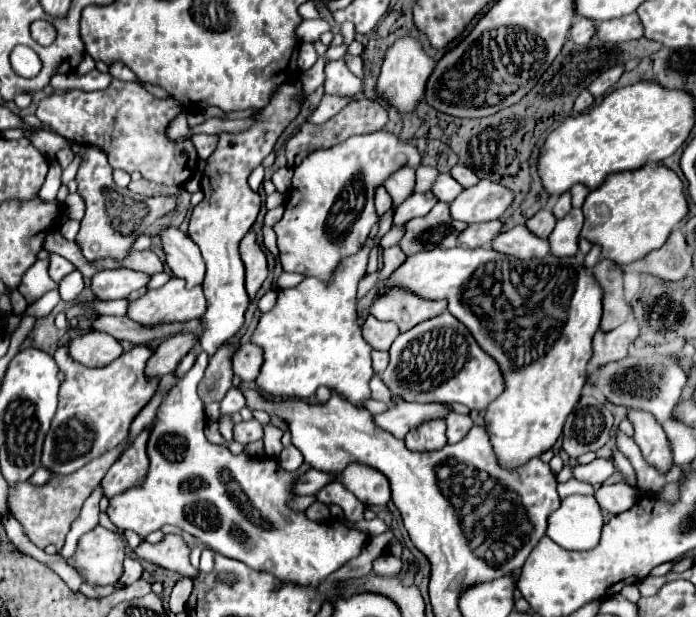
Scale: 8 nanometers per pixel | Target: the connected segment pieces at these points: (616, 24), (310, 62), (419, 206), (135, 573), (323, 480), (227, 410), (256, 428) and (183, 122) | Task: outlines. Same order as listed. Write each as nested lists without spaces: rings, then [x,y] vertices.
[[[628,14],[622,18],[598,22],[596,26],[598,26],[598,30],[594,32],[594,38],[602,40],[602,42],[612,42],[612,44],[638,40],[644,34],[644,26],[642,26],[638,14]]]
[[[302,44],[300,46],[300,56],[298,56],[298,66],[300,70],[308,70],[314,66],[314,62],[318,60],[318,54],[316,54],[316,48],[314,44]]]
[[[432,192],[410,194],[410,196],[394,210],[394,224],[406,224],[410,218],[426,216],[436,202],[438,202],[438,200],[436,200],[436,196],[434,196]]]
[[[126,558],[124,560],[124,574],[120,578],[120,586],[130,586],[132,582],[136,582],[142,576],[142,566],[138,560],[134,558]]]
[[[308,470],[306,474],[302,474],[302,478],[298,478],[298,482],[294,482],[292,494],[298,494],[298,496],[316,494],[316,492],[318,492],[322,486],[326,486],[328,482],[332,482],[332,476],[330,476],[328,472]]]
[[[230,388],[228,394],[224,394],[222,402],[220,402],[220,419],[225,414],[234,414],[234,412],[240,412],[246,404],[244,404],[244,394],[238,392],[238,388]]]
[[[248,420],[248,422],[240,422],[234,426],[234,440],[242,442],[242,444],[250,444],[256,442],[264,436],[262,432],[262,424],[258,420]]]
[[[180,112],[176,118],[172,120],[172,124],[170,124],[170,128],[168,128],[170,138],[184,138],[184,136],[188,136],[187,116],[186,112]]]

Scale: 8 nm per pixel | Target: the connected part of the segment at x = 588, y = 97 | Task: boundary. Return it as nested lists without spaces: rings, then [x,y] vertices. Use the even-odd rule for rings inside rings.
[[[582,90],[582,94],[580,94],[580,96],[576,98],[576,102],[574,102],[574,112],[584,112],[584,110],[588,110],[592,104],[594,104],[592,94],[590,94],[588,90]]]

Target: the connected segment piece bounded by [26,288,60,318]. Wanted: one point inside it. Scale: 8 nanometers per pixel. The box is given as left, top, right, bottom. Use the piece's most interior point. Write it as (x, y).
(44, 306)

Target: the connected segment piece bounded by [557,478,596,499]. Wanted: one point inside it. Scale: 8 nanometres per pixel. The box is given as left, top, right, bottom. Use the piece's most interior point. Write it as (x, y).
(572, 486)

